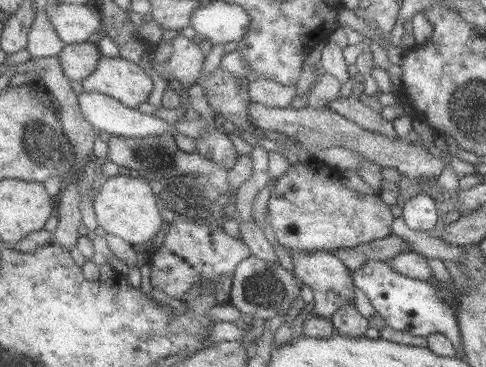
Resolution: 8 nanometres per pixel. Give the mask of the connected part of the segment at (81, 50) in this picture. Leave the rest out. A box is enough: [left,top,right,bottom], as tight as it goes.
[57,42,100,82]

